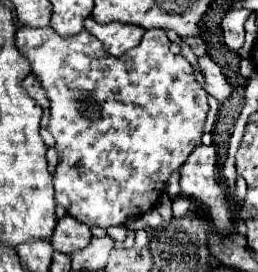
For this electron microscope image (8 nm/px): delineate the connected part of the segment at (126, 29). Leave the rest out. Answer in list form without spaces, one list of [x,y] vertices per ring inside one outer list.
[[[88,17],[84,21],[84,27],[88,33],[92,33],[102,43],[104,51],[114,57],[120,57],[126,51],[134,49],[144,35],[144,29],[140,29],[136,25],[120,25],[120,23],[100,25],[92,17]]]

